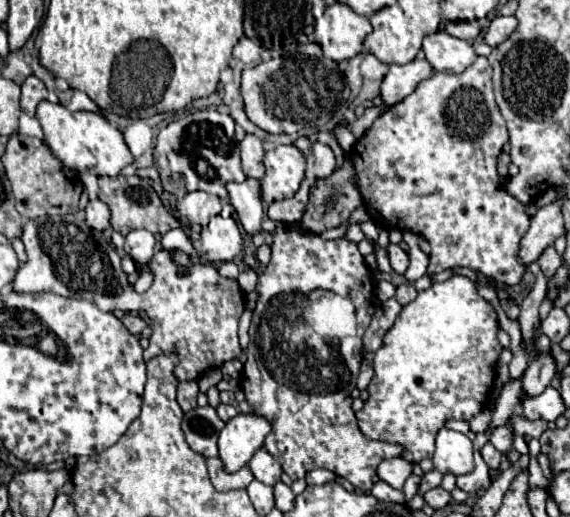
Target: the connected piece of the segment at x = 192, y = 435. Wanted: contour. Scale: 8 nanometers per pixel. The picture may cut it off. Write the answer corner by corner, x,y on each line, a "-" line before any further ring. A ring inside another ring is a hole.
211,406
193,408
185,412
181,422
181,430
185,432
185,440
189,448
205,458
217,456
217,436
225,426
217,416
209,416
209,414
217,414
215,408

